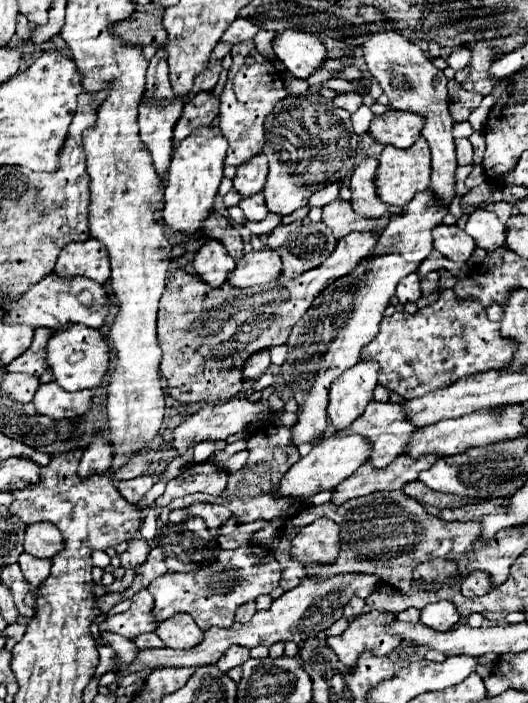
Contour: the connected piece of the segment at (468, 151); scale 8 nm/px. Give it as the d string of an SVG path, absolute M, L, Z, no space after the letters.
M456 139L456 155L458 165L472 165L472 145L468 139Z

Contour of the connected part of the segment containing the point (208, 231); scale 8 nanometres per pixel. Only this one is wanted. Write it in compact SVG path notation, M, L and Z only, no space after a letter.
M216 211L204 221L202 227L204 235L208 235L210 239L216 239L220 243L224 243L224 247L228 249L228 253L234 257L234 261L240 261L244 255L244 243L240 239L240 233L234 225L230 225L230 219L218 215Z

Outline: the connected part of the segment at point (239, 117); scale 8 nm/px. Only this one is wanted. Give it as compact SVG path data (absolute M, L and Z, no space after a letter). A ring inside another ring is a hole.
M254 39L232 45L232 59L234 63L228 71L228 81L220 95L220 131L228 139L226 165L240 165L262 151L264 119L274 109L274 105L288 95L288 91L276 67L256 51ZM246 57L252 57L252 63L246 63Z

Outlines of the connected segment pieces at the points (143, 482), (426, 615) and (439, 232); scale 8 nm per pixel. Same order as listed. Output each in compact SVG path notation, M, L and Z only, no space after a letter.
M142 475L142 477L130 479L130 481L120 481L120 483L116 483L120 495L122 495L128 503L140 501L152 485L154 485L154 477L150 477L150 475Z
M436 601L422 609L422 623L434 631L448 631L460 621L460 613L450 601Z
M436 225L432 229L432 237L434 249L452 261L468 261L476 249L476 243L472 243L468 233L458 225Z

